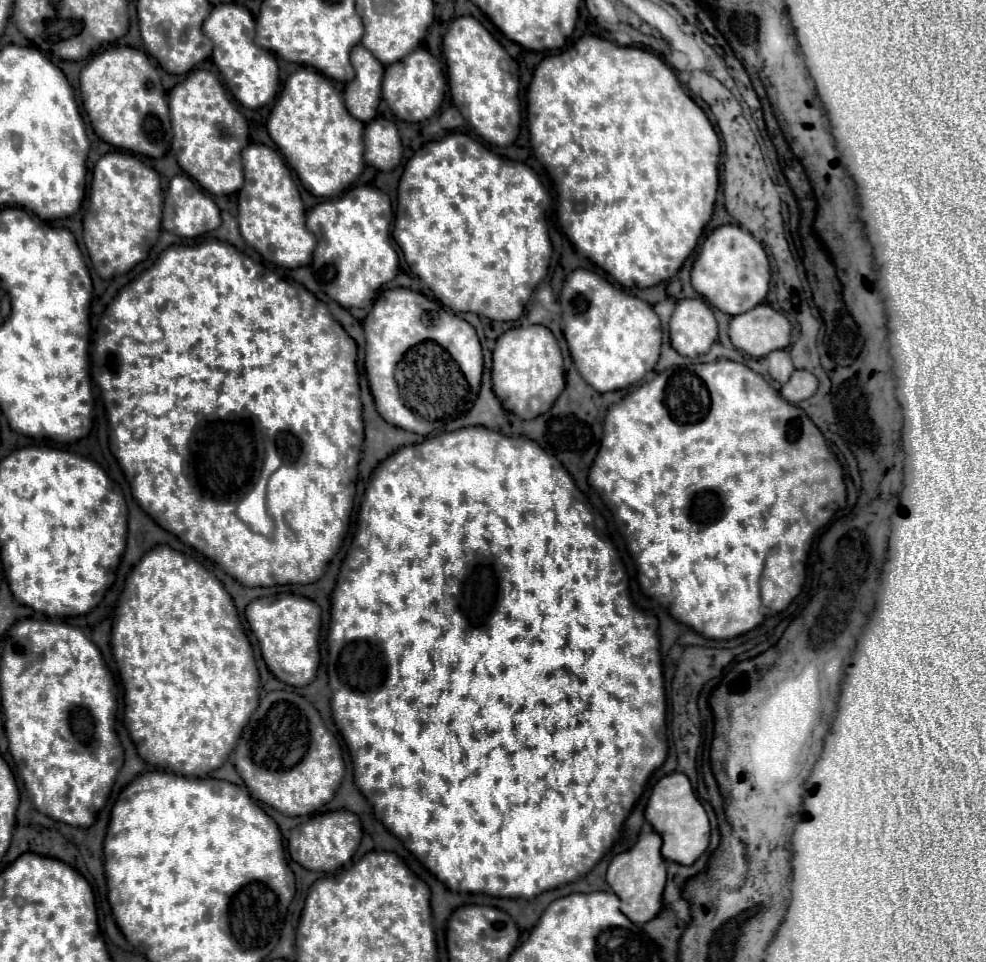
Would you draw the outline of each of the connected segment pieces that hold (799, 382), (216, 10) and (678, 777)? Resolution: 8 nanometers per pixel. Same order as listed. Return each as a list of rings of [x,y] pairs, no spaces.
[[[797,369],[797,371],[793,371],[793,377],[781,387],[779,393],[789,403],[797,405],[799,401],[809,399],[815,391],[817,391],[817,377],[805,369]]]
[[[221,3],[213,7],[203,23],[203,33],[213,41],[213,61],[219,67],[221,79],[232,96],[247,109],[259,109],[271,103],[279,89],[279,69],[275,57],[257,47],[253,41],[255,21],[249,9],[235,3]]]
[[[669,773],[657,781],[645,807],[645,819],[661,835],[661,855],[679,865],[691,865],[709,845],[709,819],[683,773]]]

